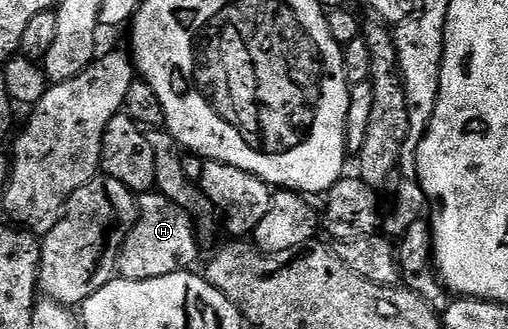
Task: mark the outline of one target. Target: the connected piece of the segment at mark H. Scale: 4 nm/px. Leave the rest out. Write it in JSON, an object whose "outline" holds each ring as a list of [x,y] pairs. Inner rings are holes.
{"outline":[[[161,194],[139,195],[134,225],[117,249],[117,275],[124,280],[147,280],[189,269],[189,264],[198,256],[194,228],[196,232],[190,213],[173,204],[168,197]]]}

